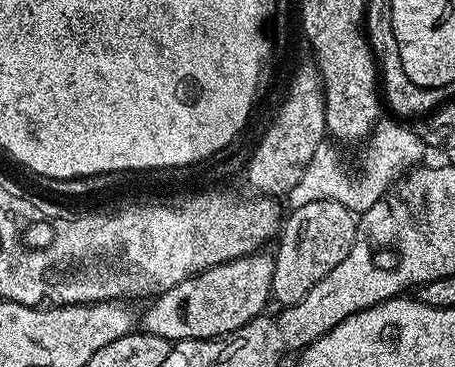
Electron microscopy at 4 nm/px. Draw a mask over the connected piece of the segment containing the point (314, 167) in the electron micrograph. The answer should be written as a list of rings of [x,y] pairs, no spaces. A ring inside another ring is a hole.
[[[390,116],[381,117],[366,140],[364,150],[364,176],[361,180],[351,178],[347,170],[340,165],[339,154],[331,148],[331,143],[324,142],[312,156],[311,163],[304,170],[300,183],[296,184],[286,196],[291,209],[304,207],[313,201],[332,199],[348,207],[356,216],[363,214],[376,204],[378,199],[391,189],[408,169],[419,165],[428,154],[428,148],[413,127],[399,122]]]

